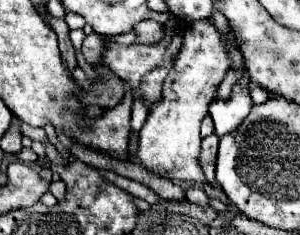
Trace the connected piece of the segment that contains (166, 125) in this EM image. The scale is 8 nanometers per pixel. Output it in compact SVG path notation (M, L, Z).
M196 20L194 24L190 24L184 34L184 44L178 52L174 68L164 82L162 100L150 108L148 120L140 130L136 158L140 160L142 168L162 178L206 184L206 178L202 176L202 168L198 164L202 140L200 122L208 114L208 106L214 100L216 88L228 68L228 52L224 50L224 40L220 38L216 26L208 24L206 20Z

